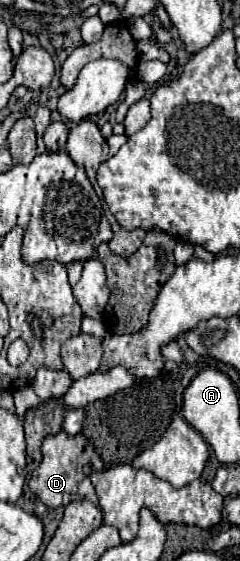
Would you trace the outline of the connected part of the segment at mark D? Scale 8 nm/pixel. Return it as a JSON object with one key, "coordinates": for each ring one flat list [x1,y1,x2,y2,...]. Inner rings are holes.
{"coordinates":[[65,432,47,436,41,446,41,452,43,452,43,462,31,474,31,480,29,480,29,490,37,496,37,500,41,500,47,508,67,506,69,502,77,502,77,500,91,500,93,504,97,504,93,484,83,474,83,466,91,464,91,468,99,472,99,470,103,470,103,462,99,460,93,446,81,434,73,436,73,438,67,436]]}

